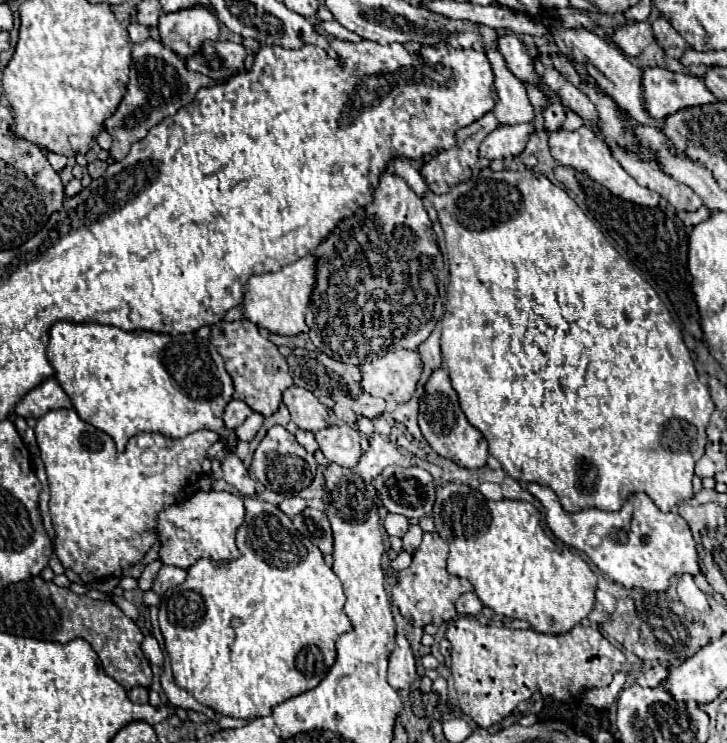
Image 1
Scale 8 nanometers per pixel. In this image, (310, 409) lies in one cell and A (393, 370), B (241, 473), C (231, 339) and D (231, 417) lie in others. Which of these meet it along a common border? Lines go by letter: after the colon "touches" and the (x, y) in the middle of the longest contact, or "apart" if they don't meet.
A: apart
B: apart
C: touches (284, 391)
D: apart

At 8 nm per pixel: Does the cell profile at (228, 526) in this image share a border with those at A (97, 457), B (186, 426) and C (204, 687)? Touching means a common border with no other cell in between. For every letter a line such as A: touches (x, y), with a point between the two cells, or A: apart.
A: touches (157, 519)
B: apart
C: touches (234, 541)

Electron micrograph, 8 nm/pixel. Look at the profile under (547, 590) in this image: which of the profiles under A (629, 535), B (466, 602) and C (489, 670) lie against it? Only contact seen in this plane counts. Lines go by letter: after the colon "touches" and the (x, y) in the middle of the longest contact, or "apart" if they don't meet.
A: touches (580, 553)
B: touches (478, 598)
C: touches (556, 634)

